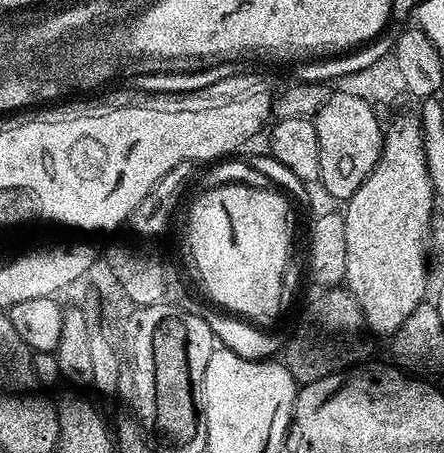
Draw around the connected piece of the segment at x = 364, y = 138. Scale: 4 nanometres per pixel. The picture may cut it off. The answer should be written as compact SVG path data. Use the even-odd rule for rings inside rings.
M334 91L313 118L316 139L320 139L318 181L326 188L327 195L335 197L339 203L349 201L356 191L360 191L360 183L368 179L372 167L376 167L382 157L384 125L378 122L374 113L377 113L375 106L364 99Z

